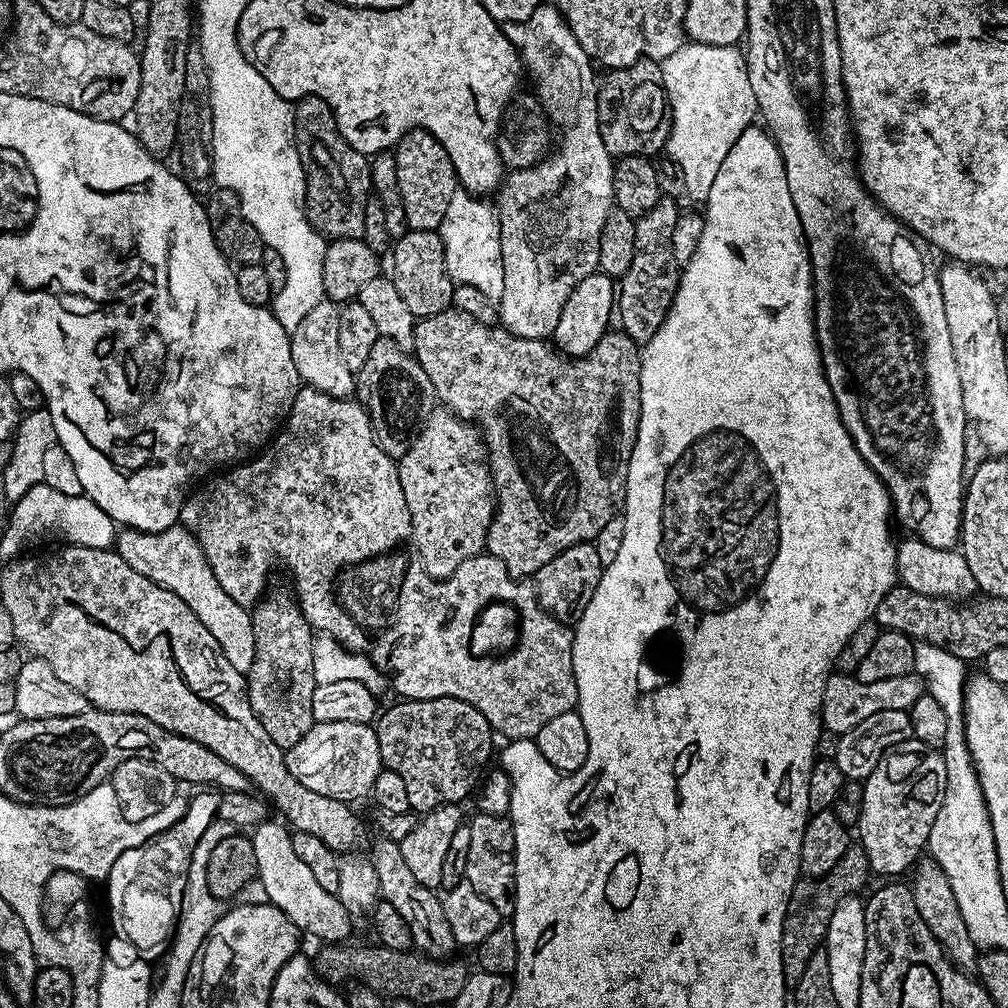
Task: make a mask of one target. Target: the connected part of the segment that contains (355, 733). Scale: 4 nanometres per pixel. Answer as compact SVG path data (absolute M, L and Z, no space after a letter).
M326 722L325 724L313 723L302 739L293 748L287 749L288 769L302 786L315 790L317 794L326 794L326 798L338 798L356 802L359 796L367 797L374 786L374 778L382 771L380 762L380 747L376 730L372 724L359 724L358 722Z

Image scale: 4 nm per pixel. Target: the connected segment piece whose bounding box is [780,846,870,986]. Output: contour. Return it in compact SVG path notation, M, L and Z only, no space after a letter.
M849 846L846 854L838 858L838 866L834 866L830 874L797 880L792 891L792 903L788 906L788 913L784 915L784 933L780 943L785 985L794 986L798 978L802 978L802 970L806 970L806 962L810 962L810 954L825 943L827 924L836 904L847 896L857 895L860 892L859 888L863 884L867 885L869 880L868 859L863 848L859 846Z

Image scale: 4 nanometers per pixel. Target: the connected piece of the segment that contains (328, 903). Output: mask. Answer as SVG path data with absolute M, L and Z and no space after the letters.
M265 819L250 832L256 874L266 888L268 903L282 910L282 914L286 914L286 918L290 918L290 922L294 922L301 933L309 932L310 935L324 940L320 942L327 942L332 946L347 941L344 939L352 932L353 917L348 915L336 893L322 890L322 885L314 879L314 873L305 866L302 858L298 858L289 825L279 819L272 819Z

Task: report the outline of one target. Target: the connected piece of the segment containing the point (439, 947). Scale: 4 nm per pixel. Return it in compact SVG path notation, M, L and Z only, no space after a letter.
M380 838L370 851L370 859L378 874L380 896L406 918L406 926L410 926L410 934L415 951L433 958L448 958L457 951L454 930L450 930L450 922L446 922L443 899L433 889L422 886L414 874L406 866L406 858L402 858L402 850L395 840Z

